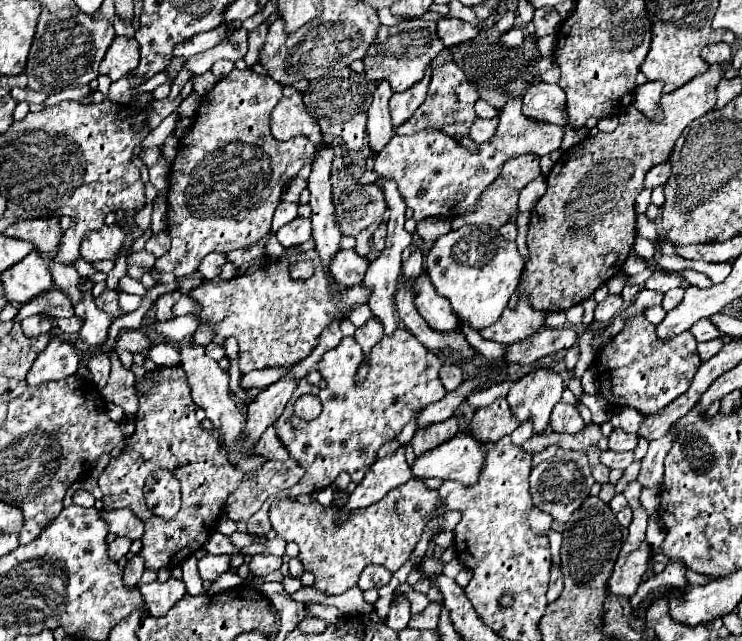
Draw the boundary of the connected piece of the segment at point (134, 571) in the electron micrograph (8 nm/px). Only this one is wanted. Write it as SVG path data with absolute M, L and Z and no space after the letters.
M134 556L126 568L124 568L124 584L126 586L136 586L140 582L140 576L144 572L144 562L140 556Z

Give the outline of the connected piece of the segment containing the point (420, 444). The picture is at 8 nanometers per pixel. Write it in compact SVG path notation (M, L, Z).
M456 416L438 422L438 424L430 424L424 428L418 428L414 438L412 438L412 446L416 454L424 454L426 450L432 450L434 446L440 446L442 442L454 438L454 434L458 434L458 420Z

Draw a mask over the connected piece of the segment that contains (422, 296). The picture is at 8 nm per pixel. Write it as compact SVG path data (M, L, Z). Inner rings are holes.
M426 272L416 278L416 306L432 330L450 332L460 328L458 316L454 314L450 302L436 294Z

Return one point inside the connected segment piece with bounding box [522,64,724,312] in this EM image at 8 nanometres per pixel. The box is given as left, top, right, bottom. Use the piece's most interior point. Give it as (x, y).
(581, 231)

